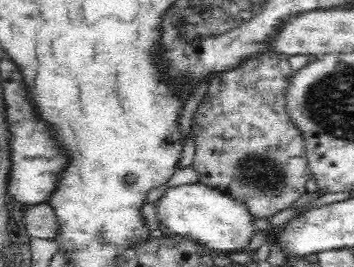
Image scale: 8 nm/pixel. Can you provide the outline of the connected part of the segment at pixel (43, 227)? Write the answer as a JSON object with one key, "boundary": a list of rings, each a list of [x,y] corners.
{"boundary":[[[46,202],[27,207],[22,221],[29,237],[51,241],[57,236],[57,222],[55,222],[52,208]]]}

